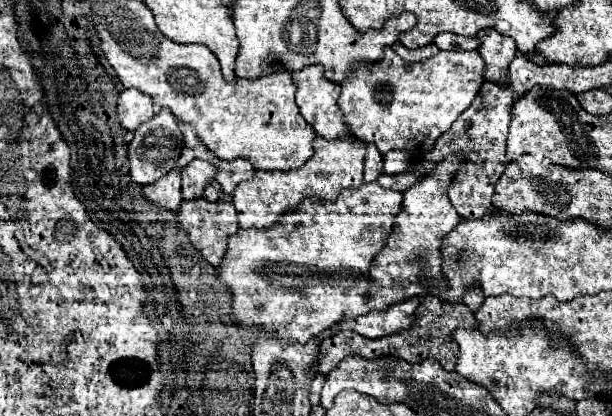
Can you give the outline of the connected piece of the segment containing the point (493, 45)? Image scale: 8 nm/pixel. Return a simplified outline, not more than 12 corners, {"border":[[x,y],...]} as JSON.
{"border":[[493,28],[479,30],[485,82],[509,86],[515,42]]}

